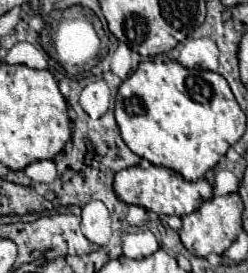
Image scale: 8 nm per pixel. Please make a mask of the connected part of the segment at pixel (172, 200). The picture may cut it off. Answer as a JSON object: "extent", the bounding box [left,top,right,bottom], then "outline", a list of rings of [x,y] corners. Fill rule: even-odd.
{"extent":[114,165,214,217],"outline":[[[136,165],[136,167],[128,167],[128,169],[120,171],[114,179],[114,189],[116,189],[116,195],[128,205],[142,205],[144,209],[148,209],[152,213],[178,215],[178,217],[196,211],[206,199],[210,199],[214,195],[214,189],[206,179],[188,181],[172,169],[156,167],[156,165],[150,165],[148,169]]]}

